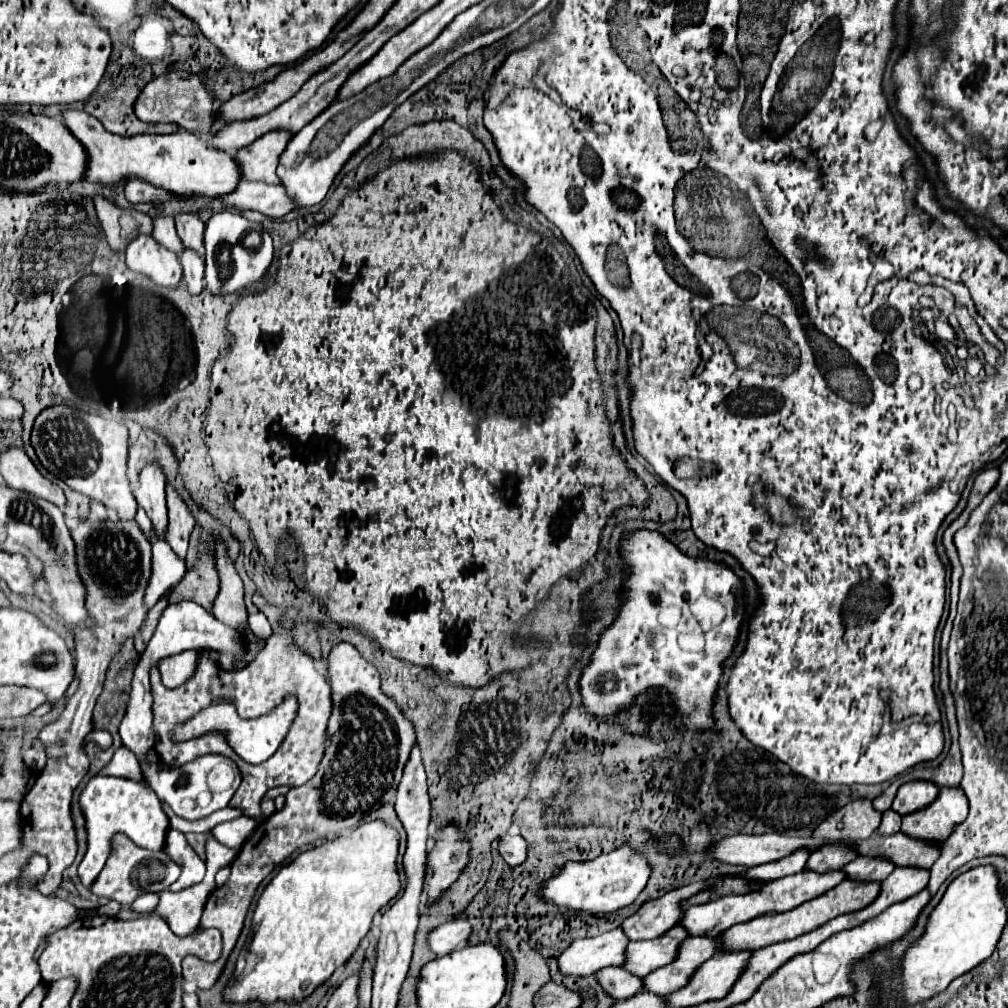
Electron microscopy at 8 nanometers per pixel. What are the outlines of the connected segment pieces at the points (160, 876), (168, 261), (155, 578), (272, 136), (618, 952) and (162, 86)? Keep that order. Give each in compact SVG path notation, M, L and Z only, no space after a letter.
M114 837L114 849L110 851L110 861L106 861L102 873L96 877L94 885L90 885L90 891L98 897L114 899L120 905L130 905L136 897L142 893L154 893L168 889L180 875L178 865L164 853L164 851L148 851L138 849L132 841L126 841L126 837Z
M138 235L126 247L126 265L162 287L176 289L182 281L182 265L178 257L148 235Z
M160 541L152 543L152 575L150 581L146 583L146 593L144 593L144 605L148 609L152 609L160 595L176 585L184 577L186 573L186 565L182 563L182 559L176 557L176 553Z
M272 131L260 137L260 141L254 141L254 145L240 149L234 159L240 163L242 179L278 185L280 179L276 177L276 165L290 137L292 135L288 131Z
M614 929L594 939L574 941L558 957L558 969L562 975L594 975L602 967L622 965L626 945L628 939L624 937L622 929Z
M172 71L164 73L156 79L152 79L140 93L134 111L138 119L152 121L152 123L178 123L186 127L188 131L202 131L210 133L214 125L214 101L212 95L202 85L202 77L196 73L184 73L184 71Z

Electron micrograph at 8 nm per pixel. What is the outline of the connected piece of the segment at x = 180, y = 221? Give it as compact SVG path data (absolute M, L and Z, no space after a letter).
M178 215L176 229L178 229L178 237L188 249L194 249L196 253L202 251L204 223L198 219L198 215Z

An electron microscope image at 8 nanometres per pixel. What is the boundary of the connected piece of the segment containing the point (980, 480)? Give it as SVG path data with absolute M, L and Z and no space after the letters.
M984 469L984 471L980 471L978 475L976 475L976 479L974 479L974 485L972 485L972 491L970 491L970 497L968 497L968 503L966 503L966 507L964 507L964 511L960 513L960 517L952 523L952 527L948 529L948 533L952 535L952 531L956 531L960 525L964 525L966 523L966 519L968 519L968 515L970 515L970 511L984 499L984 495L996 485L996 481L998 481L998 469Z

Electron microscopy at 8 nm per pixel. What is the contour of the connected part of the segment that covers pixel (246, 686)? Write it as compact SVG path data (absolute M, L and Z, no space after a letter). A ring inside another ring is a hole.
M274 633L268 643L266 643L268 655L258 655L248 667L244 667L238 673L228 673L220 669L216 663L212 663L210 655L200 657L198 673L186 681L184 685L176 689L166 689L160 681L158 667L150 669L150 687L152 687L152 715L154 715L154 751L166 767L180 767L200 755L206 753L220 753L230 757L238 769L242 771L242 785L230 799L230 807L240 807L244 815L254 817L260 821L260 799L264 793L272 787L288 785L289 787L299 787L303 785L316 773L316 767L322 759L324 753L324 729L330 717L330 687L324 681L326 677L320 675L314 667L312 657L308 657L304 651L300 651L298 645L288 635ZM288 695L294 695L298 701L298 711L296 717L290 725L288 735L284 737L282 745L278 751L262 765L246 765L228 745L226 735L220 731L206 733L202 737L192 737L190 741L174 741L174 729L182 725L182 721L190 721L194 713L200 713L202 709L218 703L218 701L228 701L236 707L238 717L242 719L254 719L262 717L266 713L272 713L274 707L278 707L282 701L286 701Z

